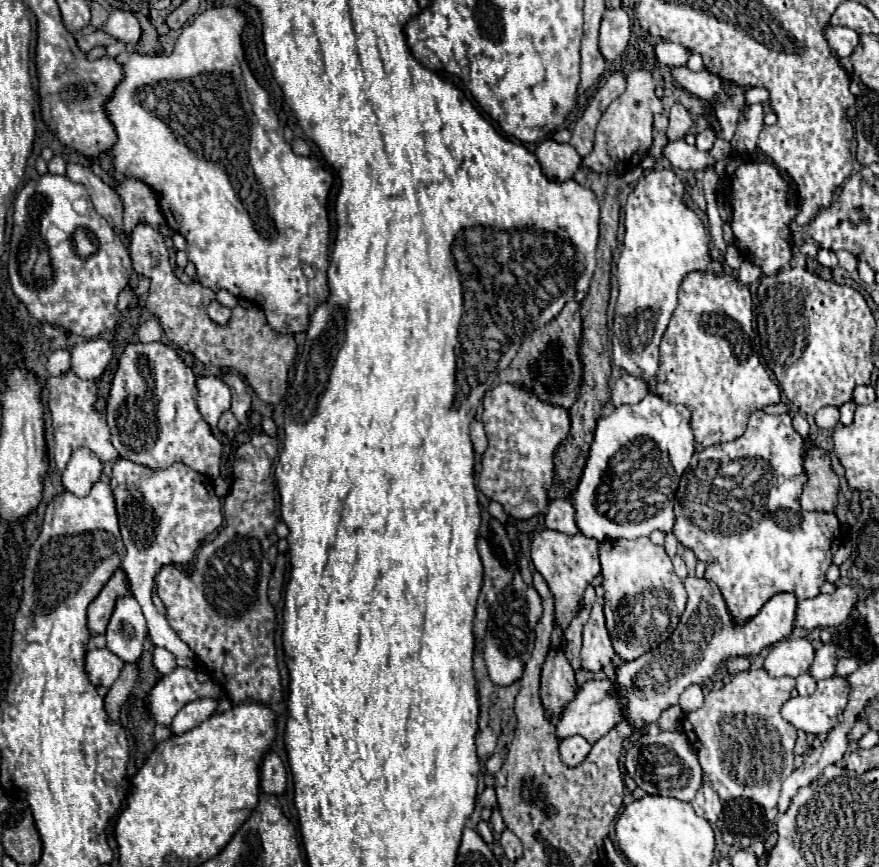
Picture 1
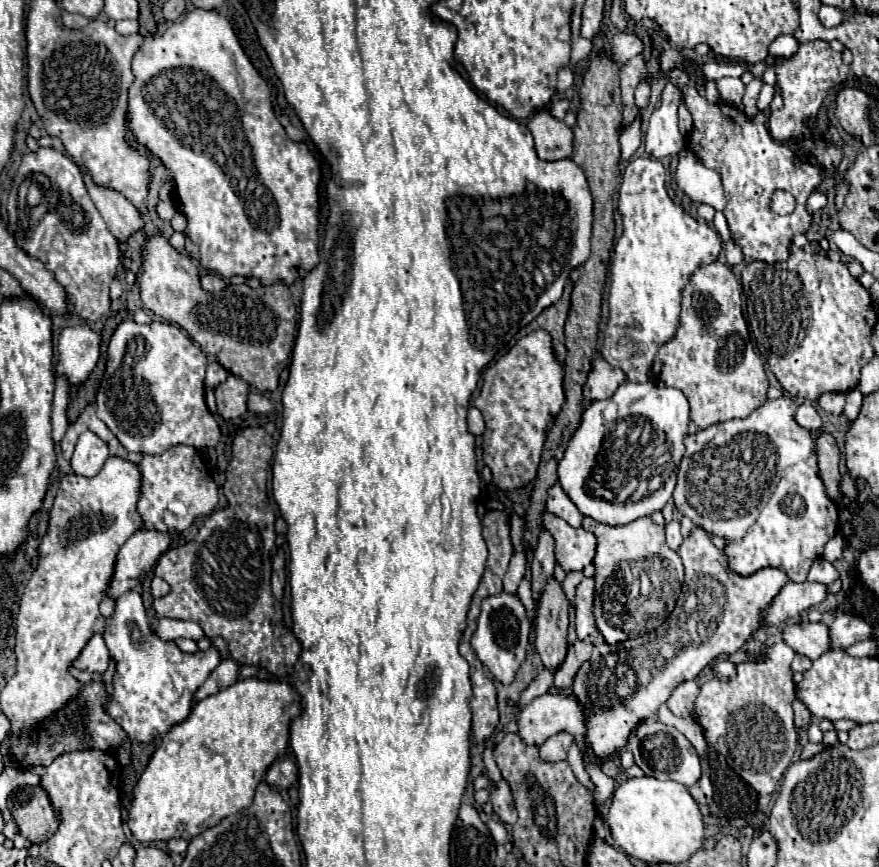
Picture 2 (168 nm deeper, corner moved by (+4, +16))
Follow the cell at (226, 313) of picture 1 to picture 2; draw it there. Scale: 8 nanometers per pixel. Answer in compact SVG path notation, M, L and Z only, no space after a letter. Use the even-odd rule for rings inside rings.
M204 274L200 280L202 280L202 288L208 292L220 292L226 286L224 280L218 278L218 274Z

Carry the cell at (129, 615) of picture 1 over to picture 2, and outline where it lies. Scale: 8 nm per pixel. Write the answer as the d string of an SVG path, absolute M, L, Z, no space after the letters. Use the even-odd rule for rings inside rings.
M126 592L116 600L114 614L106 620L104 640L110 656L116 662L112 680L112 694L106 696L106 712L130 736L148 744L156 736L164 736L172 726L184 722L194 706L194 694L204 684L208 674L222 662L218 648L198 650L194 654L182 652L176 642L164 642L150 628L146 608L138 592Z

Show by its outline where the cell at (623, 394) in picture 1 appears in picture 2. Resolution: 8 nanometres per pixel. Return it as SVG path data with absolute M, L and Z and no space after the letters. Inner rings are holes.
M596 358L592 364L592 372L588 374L583 393L589 403L606 400L624 382L626 382L626 374L620 368L612 368L606 360Z

